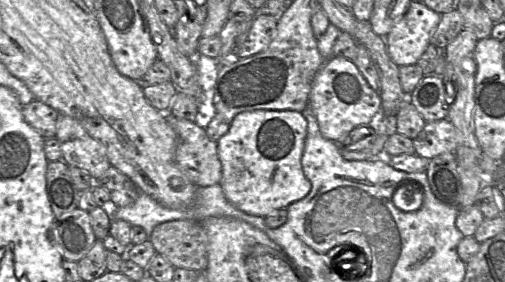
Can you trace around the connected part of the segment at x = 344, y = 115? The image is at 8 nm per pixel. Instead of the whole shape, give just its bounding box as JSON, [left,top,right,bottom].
[309,57,382,141]

